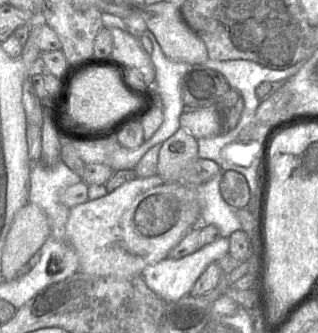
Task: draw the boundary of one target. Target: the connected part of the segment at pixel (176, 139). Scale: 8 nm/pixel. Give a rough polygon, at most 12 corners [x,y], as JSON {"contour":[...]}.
{"contour":[[180,127],[162,143],[157,175],[180,182],[198,139]]}

